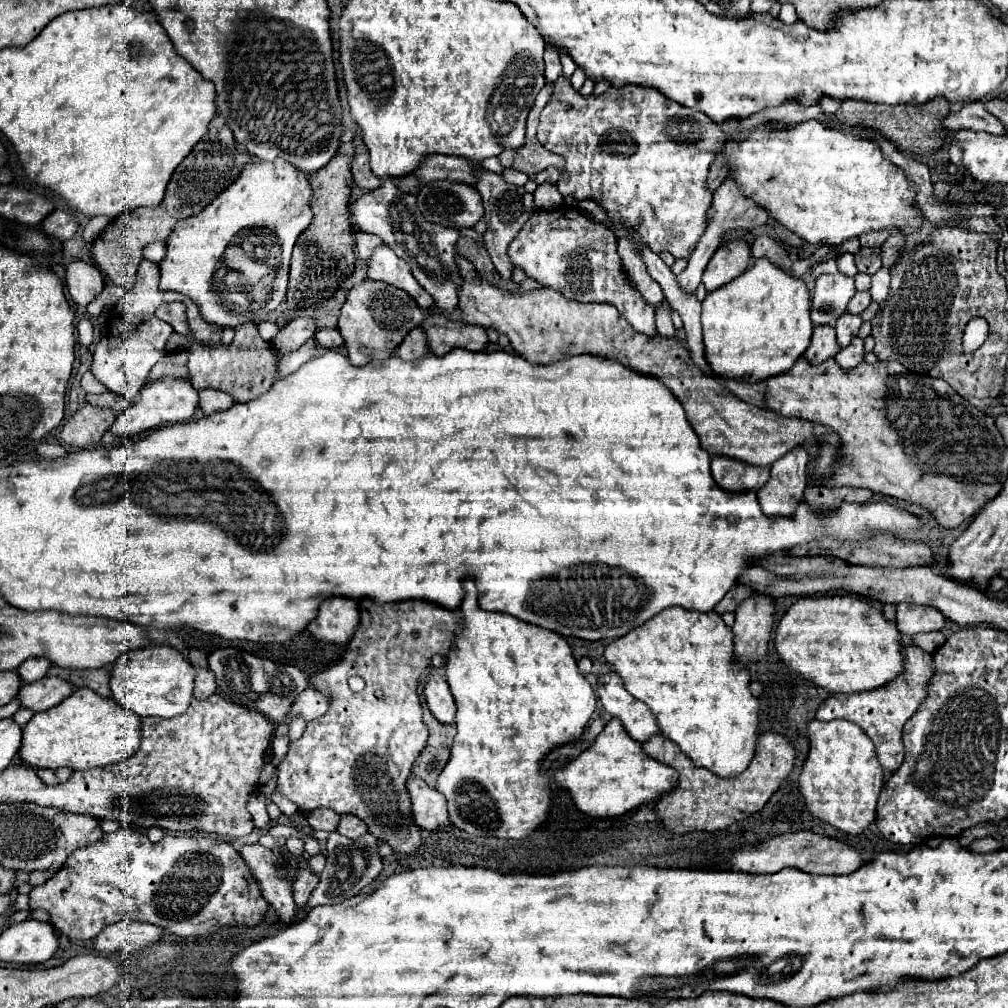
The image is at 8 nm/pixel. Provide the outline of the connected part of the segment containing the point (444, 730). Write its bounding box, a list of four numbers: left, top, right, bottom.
[412,703,456,786]

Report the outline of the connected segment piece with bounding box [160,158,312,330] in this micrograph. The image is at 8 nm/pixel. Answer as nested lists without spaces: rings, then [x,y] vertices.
[[[278,158],[274,162],[256,160],[248,164],[240,178],[230,184],[210,206],[206,206],[200,214],[190,216],[166,238],[166,256],[160,262],[160,290],[172,290],[188,296],[198,304],[198,310],[206,322],[224,328],[234,328],[244,322],[258,322],[266,312],[274,310],[282,296],[272,296],[266,310],[262,312],[244,312],[236,314],[226,310],[214,292],[212,280],[216,270],[222,264],[222,254],[230,246],[232,238],[246,228],[266,228],[276,234],[276,244],[282,248],[282,254],[290,254],[298,236],[308,228],[312,220],[310,210],[312,188],[306,180],[306,174],[290,166],[286,160]]]

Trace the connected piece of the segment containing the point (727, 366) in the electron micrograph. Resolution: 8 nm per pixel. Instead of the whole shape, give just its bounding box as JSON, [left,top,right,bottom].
[702,260,812,382]

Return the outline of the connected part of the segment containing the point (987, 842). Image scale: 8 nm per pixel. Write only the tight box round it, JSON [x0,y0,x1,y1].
[970,836,1002,852]

